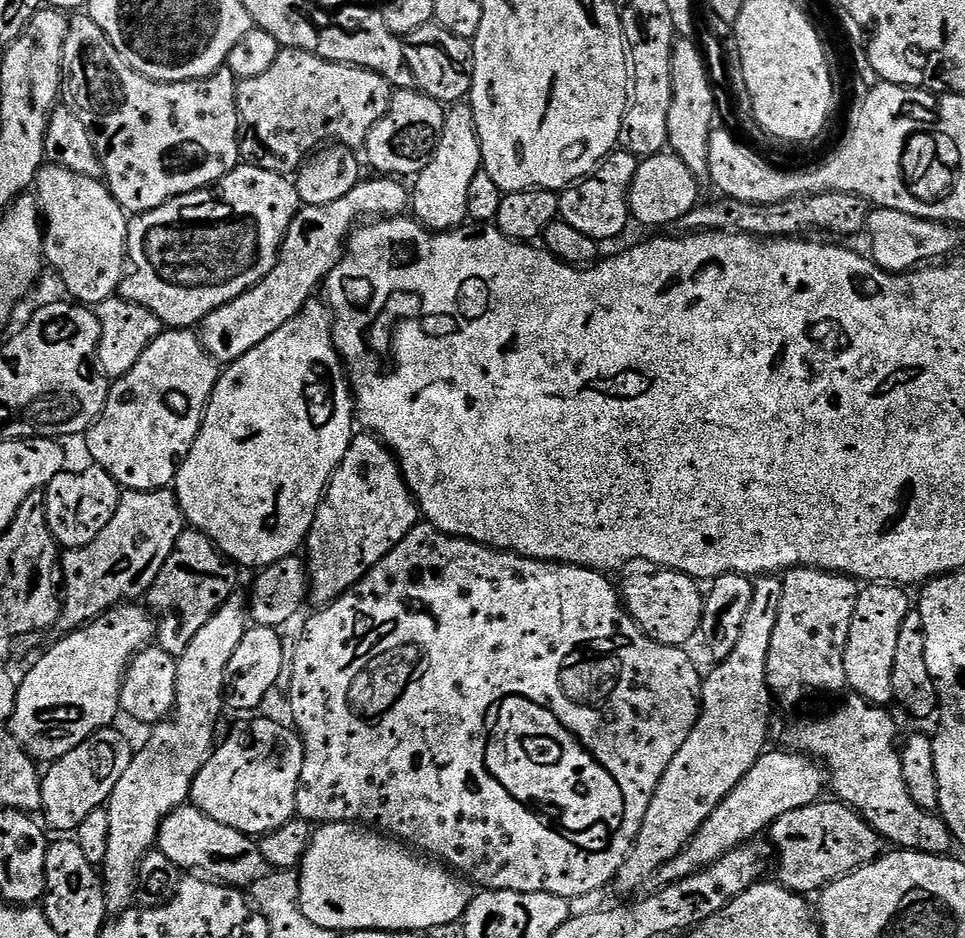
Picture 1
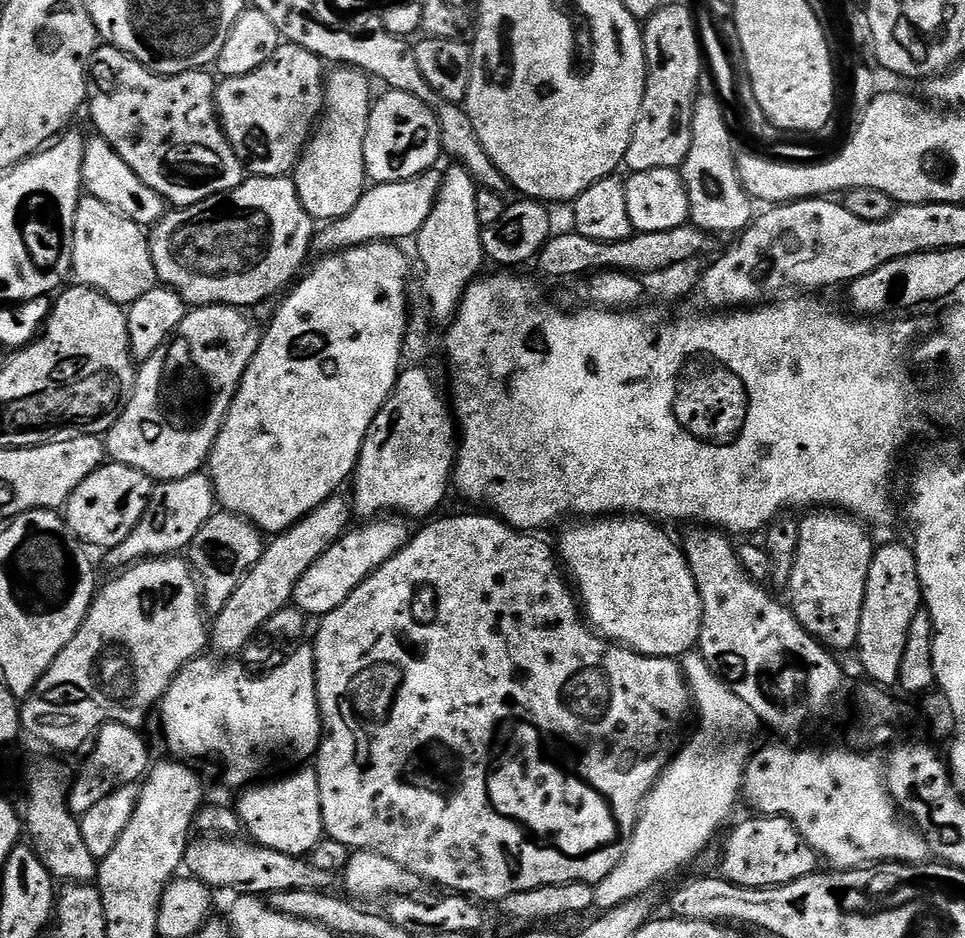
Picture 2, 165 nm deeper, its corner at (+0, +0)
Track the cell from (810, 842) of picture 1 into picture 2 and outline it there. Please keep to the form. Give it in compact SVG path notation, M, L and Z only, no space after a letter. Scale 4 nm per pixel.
M760 816L744 820L728 836L719 875L743 888L774 888L806 878L817 871L816 851L785 816Z

